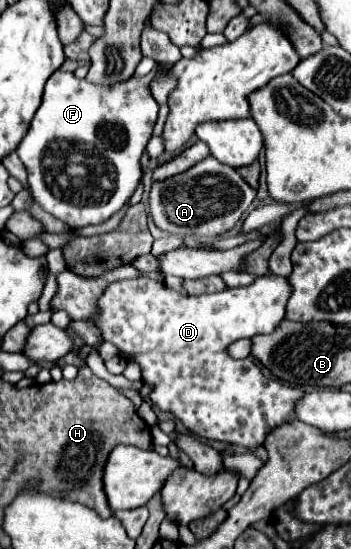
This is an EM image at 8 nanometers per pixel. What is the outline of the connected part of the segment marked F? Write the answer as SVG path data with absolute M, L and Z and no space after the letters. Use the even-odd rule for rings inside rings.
M160 64L140 80L130 78L128 82L110 88L94 86L64 70L56 70L48 78L42 104L30 122L28 134L16 148L16 154L28 170L32 198L46 212L60 218L70 228L82 228L88 224L100 224L108 220L134 194L142 176L140 156L152 136L152 128L158 118L158 102L152 98L152 94L148 94L148 86L159 69Z

